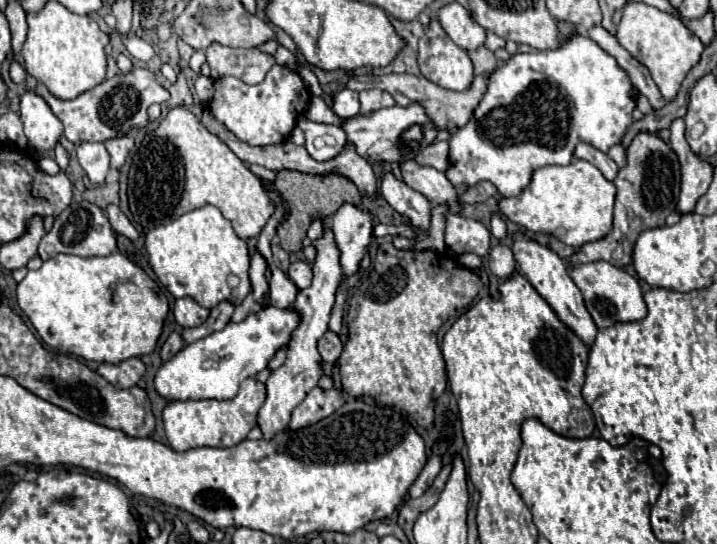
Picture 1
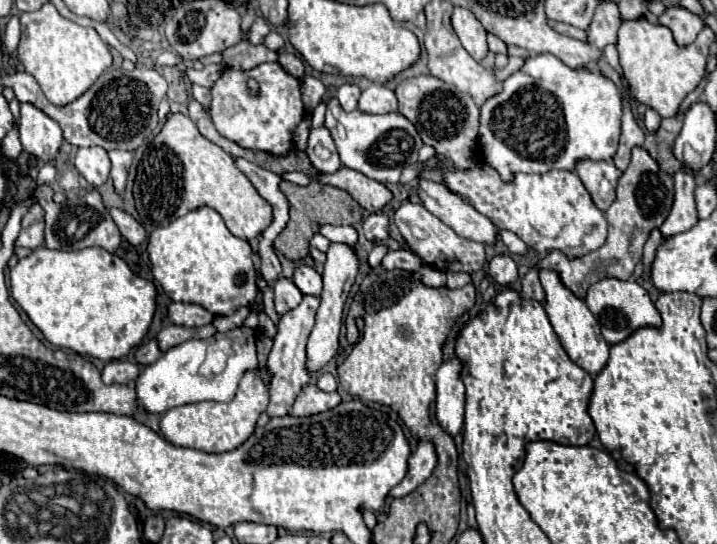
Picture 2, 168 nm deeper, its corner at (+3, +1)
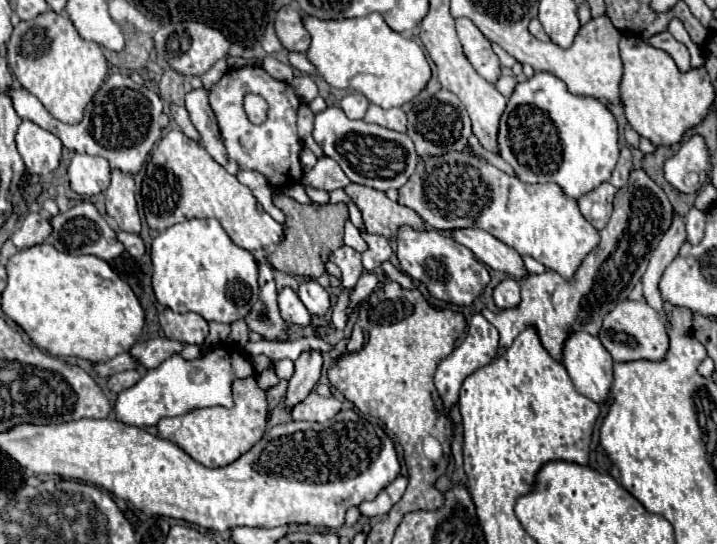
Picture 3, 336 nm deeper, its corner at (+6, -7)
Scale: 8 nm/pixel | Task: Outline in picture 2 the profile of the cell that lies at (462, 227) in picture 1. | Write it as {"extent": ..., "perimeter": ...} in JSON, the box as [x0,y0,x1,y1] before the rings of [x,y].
{"extent":[393,199,485,273],"perimeter":[[[405,199],[399,205],[399,209],[395,211],[393,221],[395,221],[401,237],[405,239],[407,247],[413,253],[417,253],[423,259],[423,263],[433,265],[435,269],[475,273],[485,265],[485,247],[481,243],[475,243],[475,241],[459,237],[453,229],[449,229],[441,219],[437,219],[433,213],[429,213],[419,203],[411,203],[409,199]]]}

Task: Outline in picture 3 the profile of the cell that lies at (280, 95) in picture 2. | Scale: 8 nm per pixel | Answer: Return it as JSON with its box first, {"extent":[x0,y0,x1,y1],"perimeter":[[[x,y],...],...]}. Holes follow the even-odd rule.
{"extent":[210,65,302,187],"perimeter":[[[258,65],[228,69],[224,77],[210,89],[210,105],[216,115],[224,147],[228,155],[234,161],[238,161],[240,169],[260,171],[274,187],[286,187],[302,179],[302,167],[300,167],[302,143],[296,133],[296,115],[298,115],[300,99],[296,97],[294,89],[288,83],[270,77]],[[248,91],[262,95],[270,105],[268,119],[262,125],[250,123],[244,113],[242,99]]]}

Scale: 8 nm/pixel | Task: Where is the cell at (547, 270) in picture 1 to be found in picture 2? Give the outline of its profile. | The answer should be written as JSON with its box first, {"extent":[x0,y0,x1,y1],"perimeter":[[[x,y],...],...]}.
{"extent":[539,269,609,377],"perimeter":[[[543,269],[539,273],[541,285],[547,293],[547,301],[545,301],[545,311],[549,315],[549,321],[553,325],[555,335],[559,337],[565,353],[569,355],[569,359],[579,365],[581,369],[585,369],[591,377],[595,377],[597,373],[601,373],[601,369],[607,365],[609,359],[609,345],[605,343],[605,339],[601,337],[597,319],[591,315],[591,311],[587,309],[585,301],[577,299],[569,289],[565,289],[565,285],[561,283],[559,275],[555,271],[547,271]]]}

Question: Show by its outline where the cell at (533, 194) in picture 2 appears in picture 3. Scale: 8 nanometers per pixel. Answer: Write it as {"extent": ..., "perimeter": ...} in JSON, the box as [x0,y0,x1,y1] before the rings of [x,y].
{"extent":[400,149,600,279],"perimeter":[[[464,149],[462,153],[446,153],[446,157],[426,157],[420,159],[418,169],[410,177],[410,181],[400,189],[400,205],[406,205],[414,209],[432,229],[450,231],[458,227],[474,227],[484,229],[508,247],[516,249],[520,255],[530,255],[538,263],[542,263],[546,269],[558,271],[564,279],[570,279],[582,259],[598,245],[600,235],[598,229],[594,229],[584,215],[578,209],[578,203],[568,197],[560,185],[556,183],[544,183],[544,185],[530,185],[516,177],[506,175],[504,171],[496,169],[494,165],[484,163],[482,159],[476,159]]]}

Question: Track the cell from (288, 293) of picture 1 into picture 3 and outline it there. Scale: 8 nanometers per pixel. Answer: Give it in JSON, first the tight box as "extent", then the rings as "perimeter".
{"extent":[278,287,310,325],"perimeter":[[[284,287],[278,293],[278,307],[280,307],[280,315],[286,323],[296,323],[296,325],[308,325],[310,323],[308,309],[302,305],[298,295],[290,287]]]}

